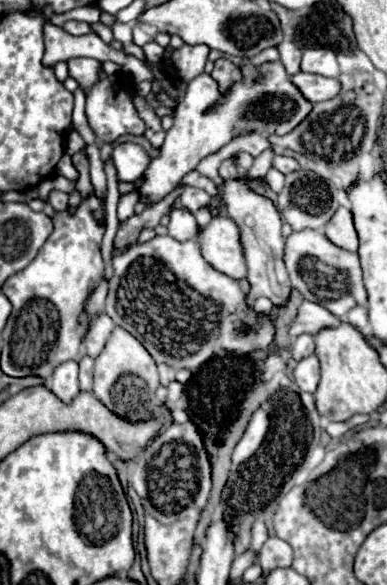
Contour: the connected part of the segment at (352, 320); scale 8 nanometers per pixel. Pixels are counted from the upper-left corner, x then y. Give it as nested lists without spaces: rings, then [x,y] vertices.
[[[355,306],[349,314],[347,314],[347,322],[357,328],[357,330],[363,330],[367,326],[367,310],[363,306]]]

